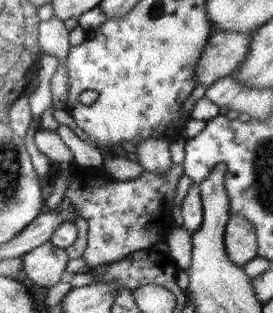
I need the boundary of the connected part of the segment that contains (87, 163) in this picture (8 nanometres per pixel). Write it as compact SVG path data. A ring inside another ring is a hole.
M60 125L56 132L73 152L74 160L79 169L92 169L102 167L104 153L99 152L99 147L93 146L91 142L81 140L67 125Z

